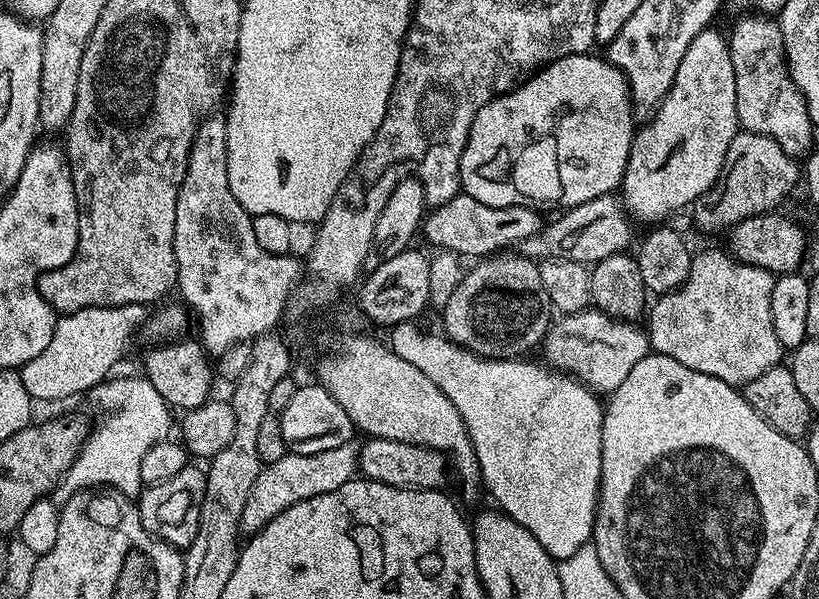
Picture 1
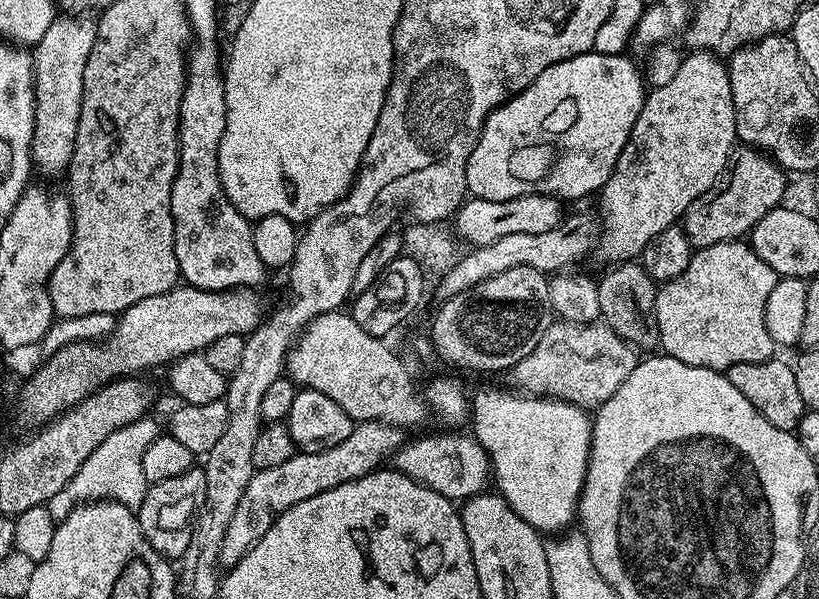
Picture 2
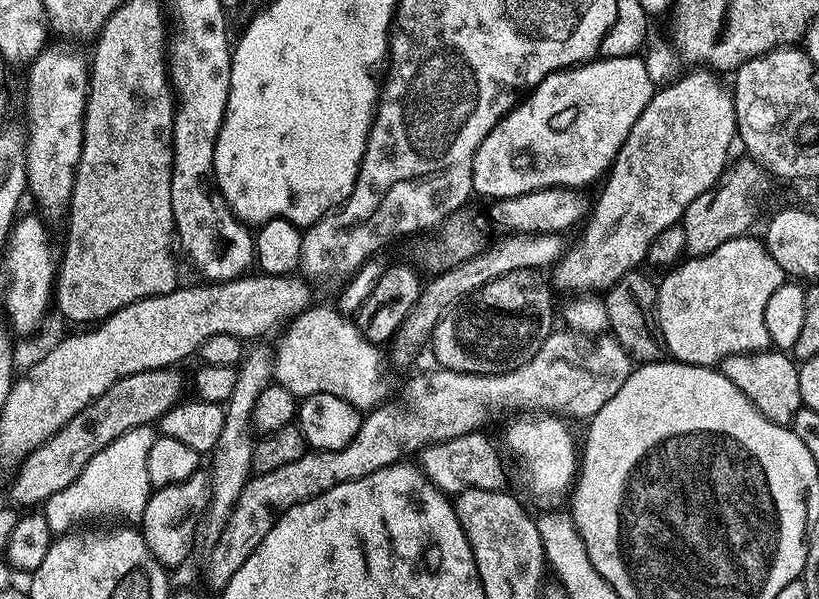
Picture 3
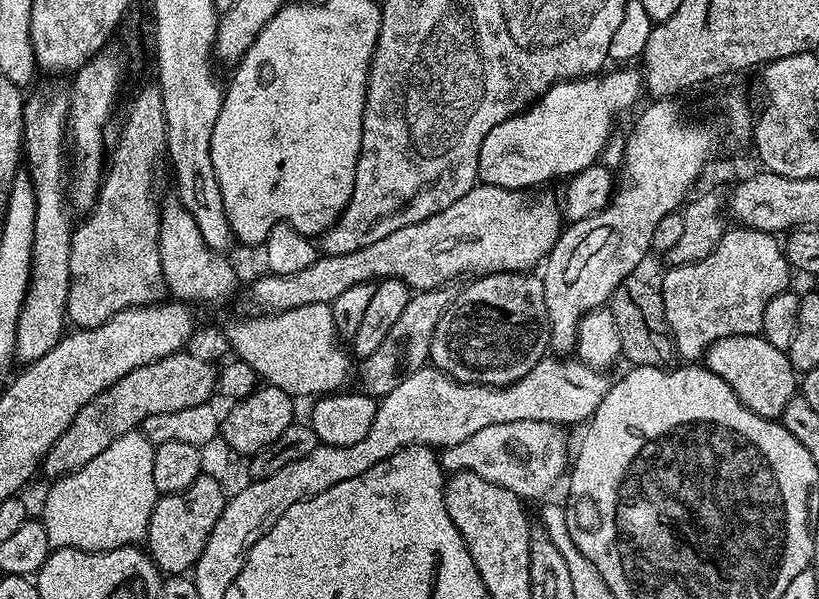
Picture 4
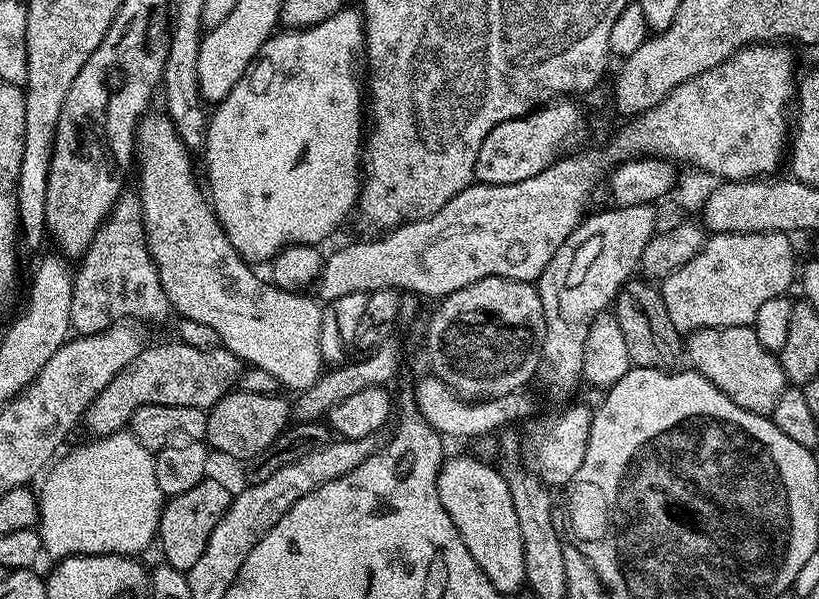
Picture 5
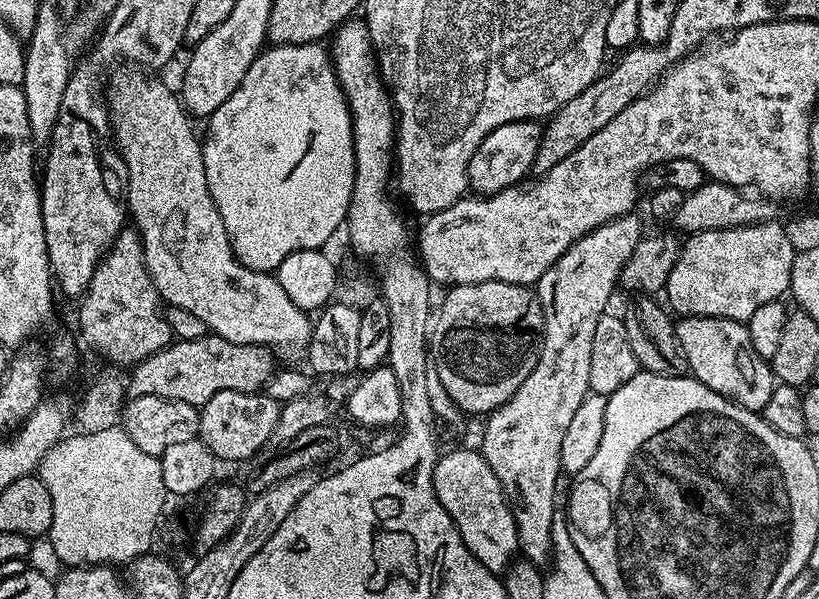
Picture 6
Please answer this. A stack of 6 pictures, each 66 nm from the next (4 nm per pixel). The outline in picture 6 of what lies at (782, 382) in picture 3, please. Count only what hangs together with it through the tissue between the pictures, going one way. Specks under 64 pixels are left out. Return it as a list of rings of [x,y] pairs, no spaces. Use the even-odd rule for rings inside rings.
[[[686,316],[675,321],[676,337],[686,354],[688,372],[697,380],[705,384],[714,394],[742,406],[746,410],[757,414],[763,413],[767,399],[774,392],[774,386],[778,383],[772,374],[772,366],[769,361],[763,360],[754,350],[754,342],[750,342],[750,330],[747,323],[726,318],[714,318],[713,316]]]

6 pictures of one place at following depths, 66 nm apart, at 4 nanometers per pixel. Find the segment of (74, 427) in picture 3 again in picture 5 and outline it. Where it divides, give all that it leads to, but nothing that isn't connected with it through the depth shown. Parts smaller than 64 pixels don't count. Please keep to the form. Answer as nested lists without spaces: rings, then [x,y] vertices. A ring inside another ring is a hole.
[[[179,342],[146,346],[134,362],[120,371],[94,398],[84,413],[83,427],[92,431],[93,437],[109,436],[121,431],[142,406],[190,406],[209,409],[239,381],[242,361],[229,348],[195,348]]]

